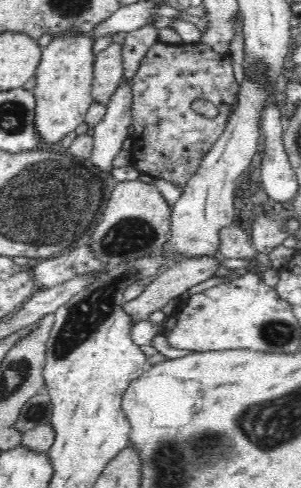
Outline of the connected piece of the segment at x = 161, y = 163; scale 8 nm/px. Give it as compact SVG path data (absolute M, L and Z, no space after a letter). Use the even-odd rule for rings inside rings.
M202 41L189 44L157 42L144 53L143 61L139 64L139 69L129 86L131 88L130 126L135 129L133 138L129 138L127 141L131 152L130 166L140 174L184 189L196 175L203 157L218 140L219 134L226 124L231 105L235 103L238 85L235 80L233 57L229 53L215 52ZM198 99L211 101L219 113L215 117L206 117L195 112L191 105Z

